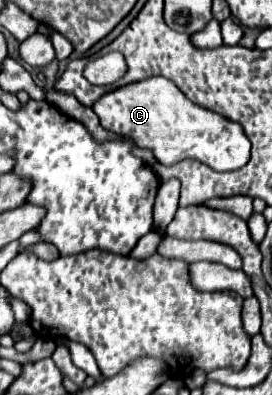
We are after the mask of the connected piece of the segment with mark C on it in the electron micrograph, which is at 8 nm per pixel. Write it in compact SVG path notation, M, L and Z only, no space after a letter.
M147 77L109 91L93 103L93 111L105 129L133 137L139 145L153 149L163 165L177 165L185 157L197 157L215 171L233 171L249 161L251 141L245 131L237 123L189 101L165 77Z

